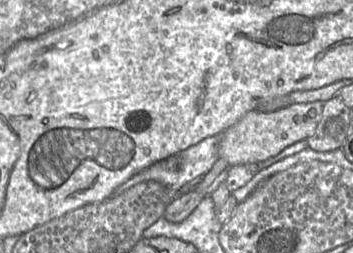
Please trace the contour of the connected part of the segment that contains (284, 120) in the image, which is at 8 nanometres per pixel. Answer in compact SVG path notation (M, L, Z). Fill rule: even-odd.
M324 102L291 104L273 112L252 110L220 135L218 154L230 166L262 162L286 147L312 136L322 117Z

